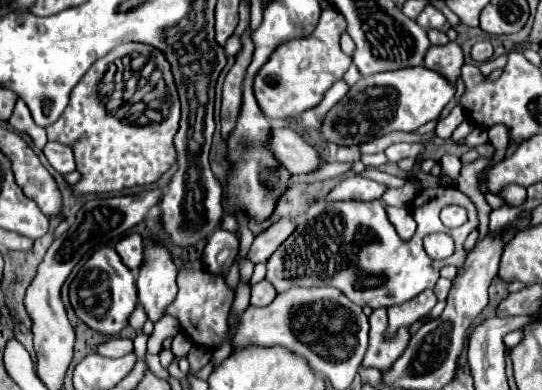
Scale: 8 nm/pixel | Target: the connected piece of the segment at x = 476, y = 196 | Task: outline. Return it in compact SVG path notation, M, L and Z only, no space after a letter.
M477 159L475 163L471 163L471 165L465 165L463 169L461 169L461 175L459 175L459 179L457 179L457 189L459 191L463 191L465 195L469 195L469 199L475 203L475 207L477 207L477 211L479 211L479 239L483 239L485 237L485 233L489 231L489 213L491 213L491 207L487 205L487 201L485 201L485 197L479 193L479 189L477 189L477 177L479 177L479 173L483 171L483 167L489 163L489 159Z

